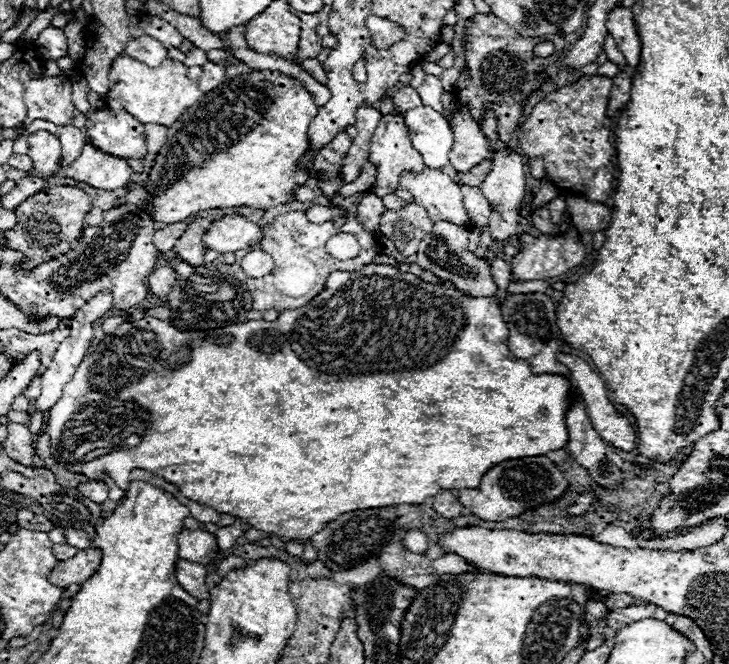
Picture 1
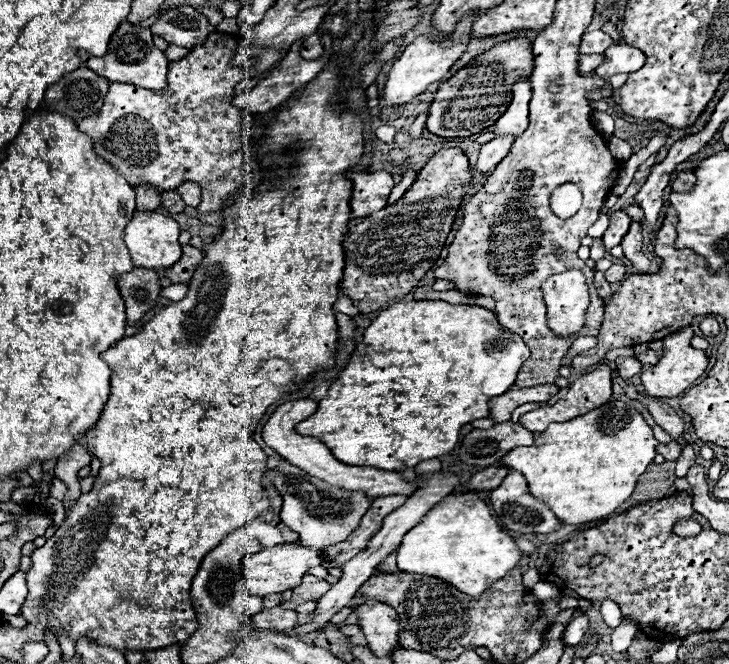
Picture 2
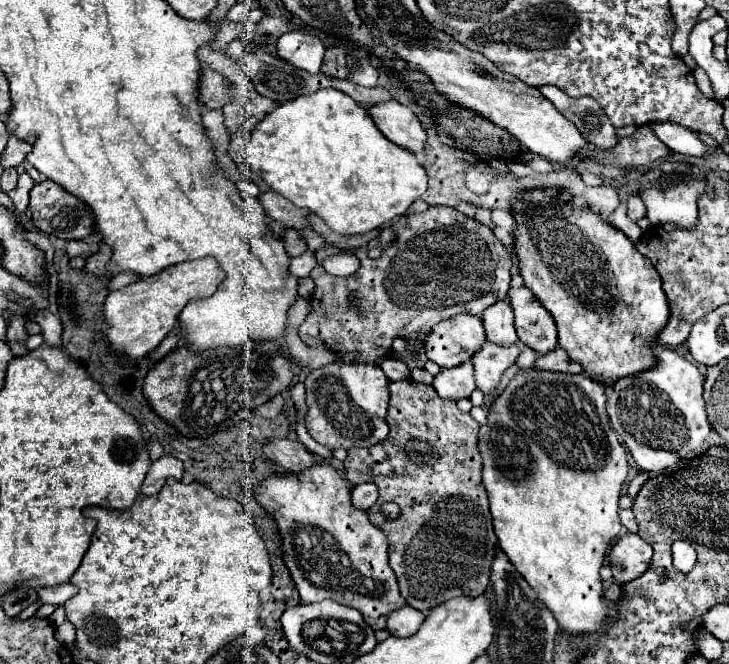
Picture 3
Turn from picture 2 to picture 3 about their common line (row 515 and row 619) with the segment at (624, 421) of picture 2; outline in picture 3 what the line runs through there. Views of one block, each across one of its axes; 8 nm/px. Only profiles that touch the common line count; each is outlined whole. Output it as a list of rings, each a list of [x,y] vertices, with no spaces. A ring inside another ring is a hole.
[[[520,370],[520,374],[506,386],[506,390],[496,398],[488,412],[488,424],[480,426],[480,454],[484,460],[484,488],[490,498],[490,514],[494,520],[494,532],[498,536],[498,544],[504,550],[504,554],[510,558],[510,562],[516,566],[516,570],[526,578],[526,582],[532,586],[532,590],[538,594],[538,598],[544,602],[544,606],[554,614],[560,630],[566,638],[578,638],[596,634],[602,628],[606,628],[608,622],[608,604],[604,598],[604,584],[600,578],[600,568],[606,560],[606,550],[612,546],[612,542],[618,540],[620,534],[620,518],[618,518],[618,498],[622,484],[628,474],[628,458],[626,450],[620,444],[616,432],[612,432],[608,414],[606,414],[606,396],[604,386],[594,382],[590,376],[582,374],[560,374],[560,372],[538,372],[538,370]]]

